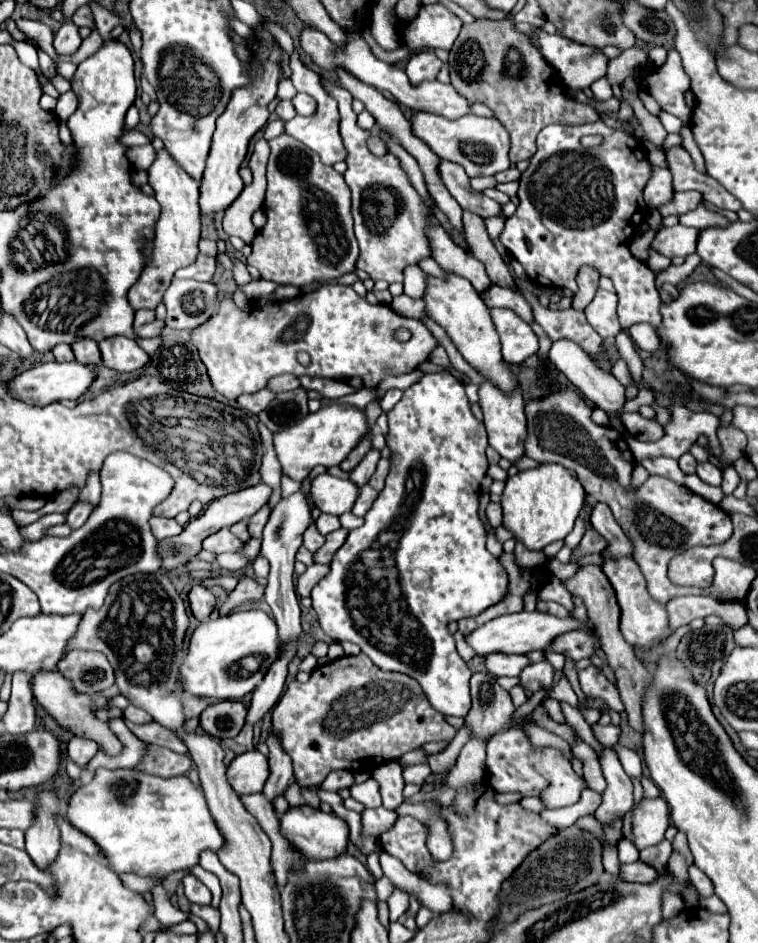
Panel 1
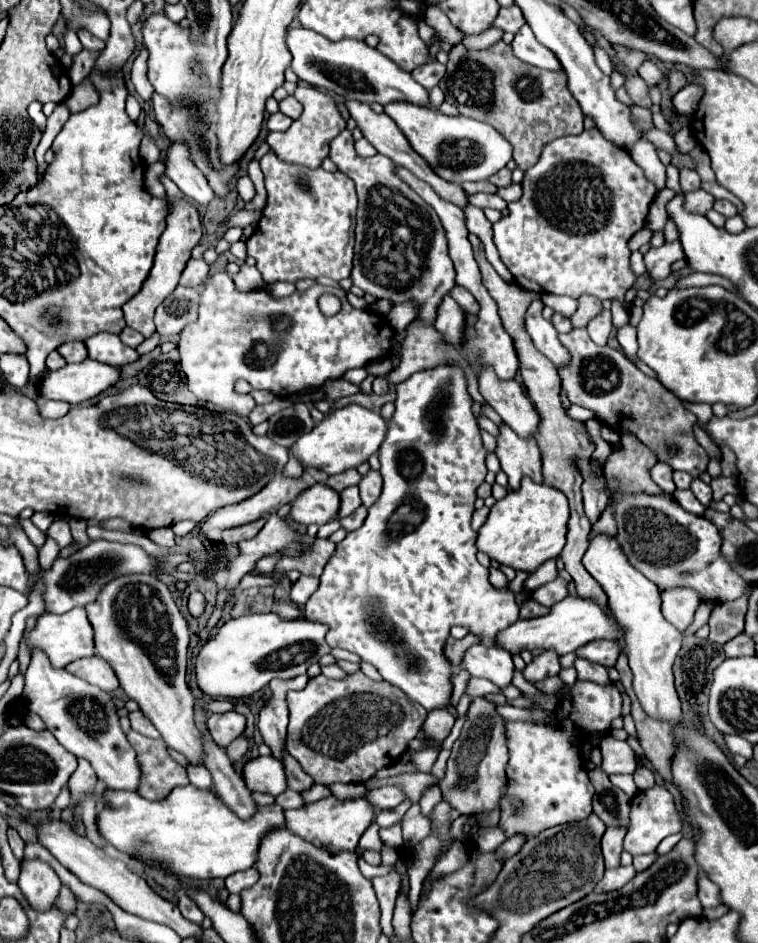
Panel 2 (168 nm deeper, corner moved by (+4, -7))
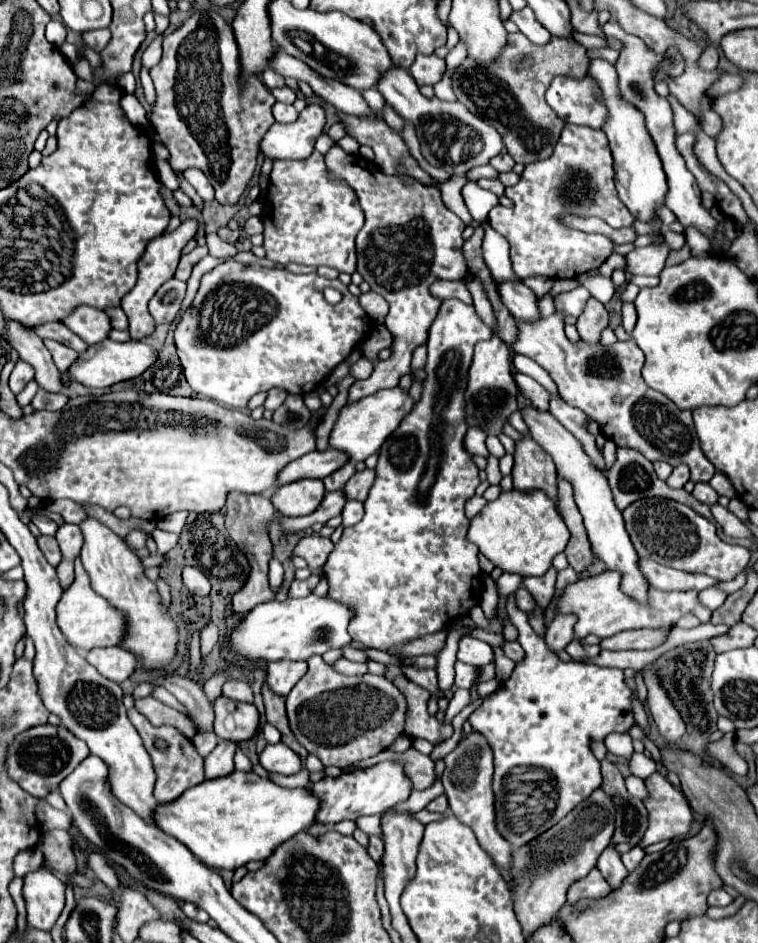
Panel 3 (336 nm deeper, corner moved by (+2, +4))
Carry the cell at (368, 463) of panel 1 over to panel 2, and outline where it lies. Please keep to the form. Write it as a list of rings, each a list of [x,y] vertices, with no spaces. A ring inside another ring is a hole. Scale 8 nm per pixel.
[[[348,486],[344,492],[340,492],[340,500],[342,500],[342,504],[340,504],[340,512],[336,518],[344,518],[344,516],[352,514],[362,504],[358,486]]]

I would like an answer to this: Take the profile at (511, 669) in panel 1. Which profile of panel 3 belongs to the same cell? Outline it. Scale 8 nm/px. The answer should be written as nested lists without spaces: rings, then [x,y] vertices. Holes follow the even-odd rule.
[[[462,637],[460,639],[460,647],[458,647],[458,659],[462,663],[480,667],[480,665],[488,665],[494,661],[494,653],[492,647],[480,639],[474,637]]]

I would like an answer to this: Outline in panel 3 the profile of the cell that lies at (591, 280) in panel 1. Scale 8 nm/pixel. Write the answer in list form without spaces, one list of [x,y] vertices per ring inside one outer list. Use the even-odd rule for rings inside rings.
[[[594,297],[588,301],[584,313],[578,317],[578,333],[580,339],[586,343],[598,343],[600,341],[600,333],[602,329],[608,327],[608,311],[604,309],[604,305],[600,301],[596,301]]]

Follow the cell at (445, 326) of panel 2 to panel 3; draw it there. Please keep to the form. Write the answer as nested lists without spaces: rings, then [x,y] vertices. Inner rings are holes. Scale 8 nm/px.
[[[458,299],[442,301],[438,315],[428,329],[428,379],[424,381],[422,399],[382,445],[376,481],[364,501],[364,517],[360,523],[344,529],[340,543],[324,565],[330,583],[328,597],[356,609],[356,617],[348,631],[354,641],[360,641],[366,647],[388,651],[420,635],[442,631],[448,619],[466,615],[472,605],[478,603],[482,579],[478,547],[466,539],[470,521],[464,515],[464,503],[474,495],[480,479],[472,455],[462,445],[468,429],[464,423],[464,391],[474,345],[480,339],[490,337],[492,329],[476,315],[474,305],[466,305]]]

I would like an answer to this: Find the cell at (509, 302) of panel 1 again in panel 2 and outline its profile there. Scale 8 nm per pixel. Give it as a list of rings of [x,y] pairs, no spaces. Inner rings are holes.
[[[454,286],[454,288],[452,288],[452,296],[454,296],[454,300],[460,304],[460,308],[462,308],[462,310],[466,310],[466,312],[476,314],[476,308],[480,308],[480,304],[476,304],[476,300],[474,300],[472,292],[468,292],[466,288]]]

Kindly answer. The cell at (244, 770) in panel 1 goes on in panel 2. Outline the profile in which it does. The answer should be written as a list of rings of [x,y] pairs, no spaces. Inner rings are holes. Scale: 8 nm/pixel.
[[[258,756],[244,764],[242,768],[244,782],[248,784],[250,792],[262,792],[278,796],[286,790],[286,778],[284,778],[284,766],[276,758]]]

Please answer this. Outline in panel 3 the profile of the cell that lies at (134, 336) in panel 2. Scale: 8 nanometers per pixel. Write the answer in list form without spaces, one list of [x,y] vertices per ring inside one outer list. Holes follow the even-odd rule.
[[[120,307],[104,309],[104,313],[110,317],[110,325],[112,325],[112,329],[128,329],[128,317],[124,315],[124,311],[122,311]]]

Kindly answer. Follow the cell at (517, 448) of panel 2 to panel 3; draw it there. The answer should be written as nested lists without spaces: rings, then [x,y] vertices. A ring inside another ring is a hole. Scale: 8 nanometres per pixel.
[[[524,437],[516,443],[512,479],[516,491],[524,493],[542,489],[550,499],[556,501],[558,509],[558,475],[554,461],[532,437]]]

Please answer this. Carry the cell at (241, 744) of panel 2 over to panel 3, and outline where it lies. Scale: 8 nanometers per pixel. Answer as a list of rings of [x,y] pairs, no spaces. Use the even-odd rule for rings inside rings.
[[[220,741],[216,745],[216,749],[204,759],[204,777],[206,779],[218,779],[218,777],[226,777],[234,771],[234,751],[236,751],[236,743],[232,741]]]

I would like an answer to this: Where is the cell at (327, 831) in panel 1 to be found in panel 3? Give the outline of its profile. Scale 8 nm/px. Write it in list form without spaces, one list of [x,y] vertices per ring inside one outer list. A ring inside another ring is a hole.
[[[382,761],[382,763],[376,763],[372,767],[366,767],[366,769],[360,769],[360,771],[354,771],[354,773],[346,773],[346,775],[340,775],[336,779],[324,777],[322,781],[314,783],[310,789],[322,801],[316,821],[318,823],[334,825],[334,823],[340,823],[344,819],[356,821],[362,815],[380,815],[380,813],[388,811],[396,803],[408,799],[408,795],[412,791],[412,783],[410,783],[410,779],[406,779],[404,765],[402,763]]]

